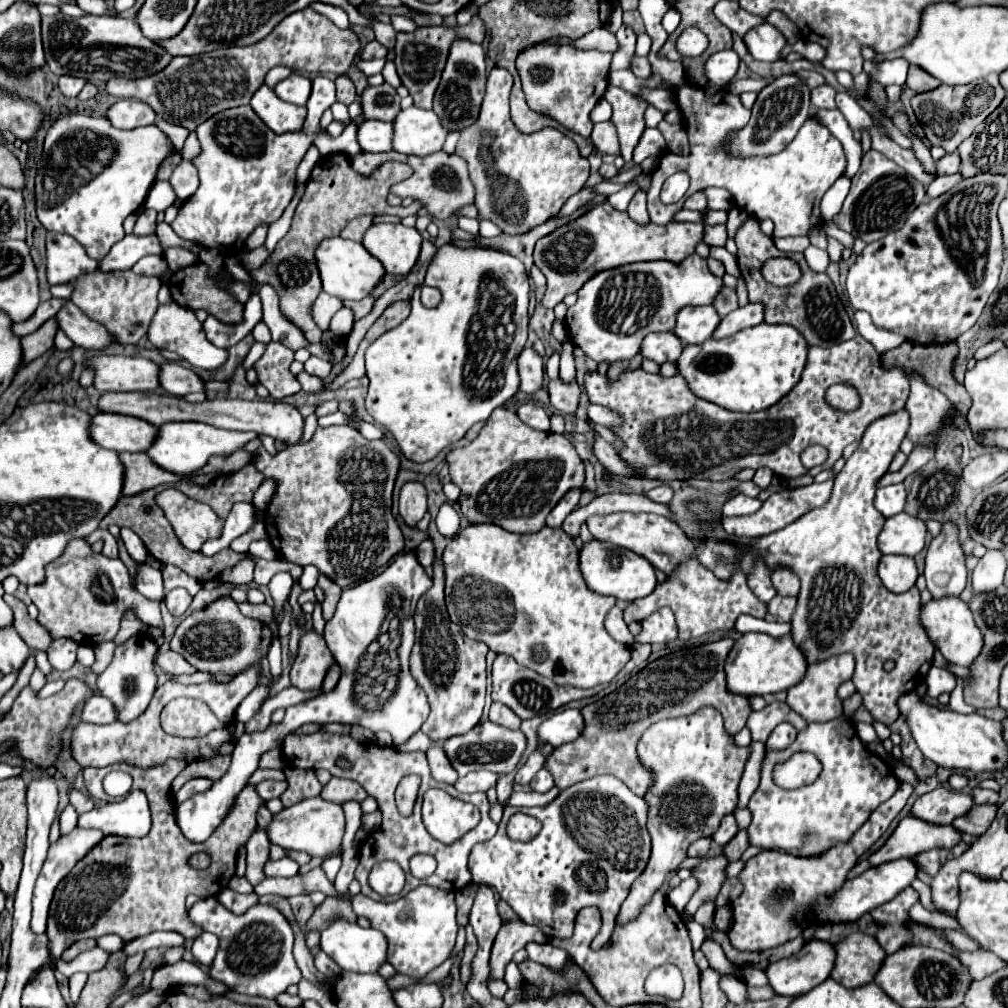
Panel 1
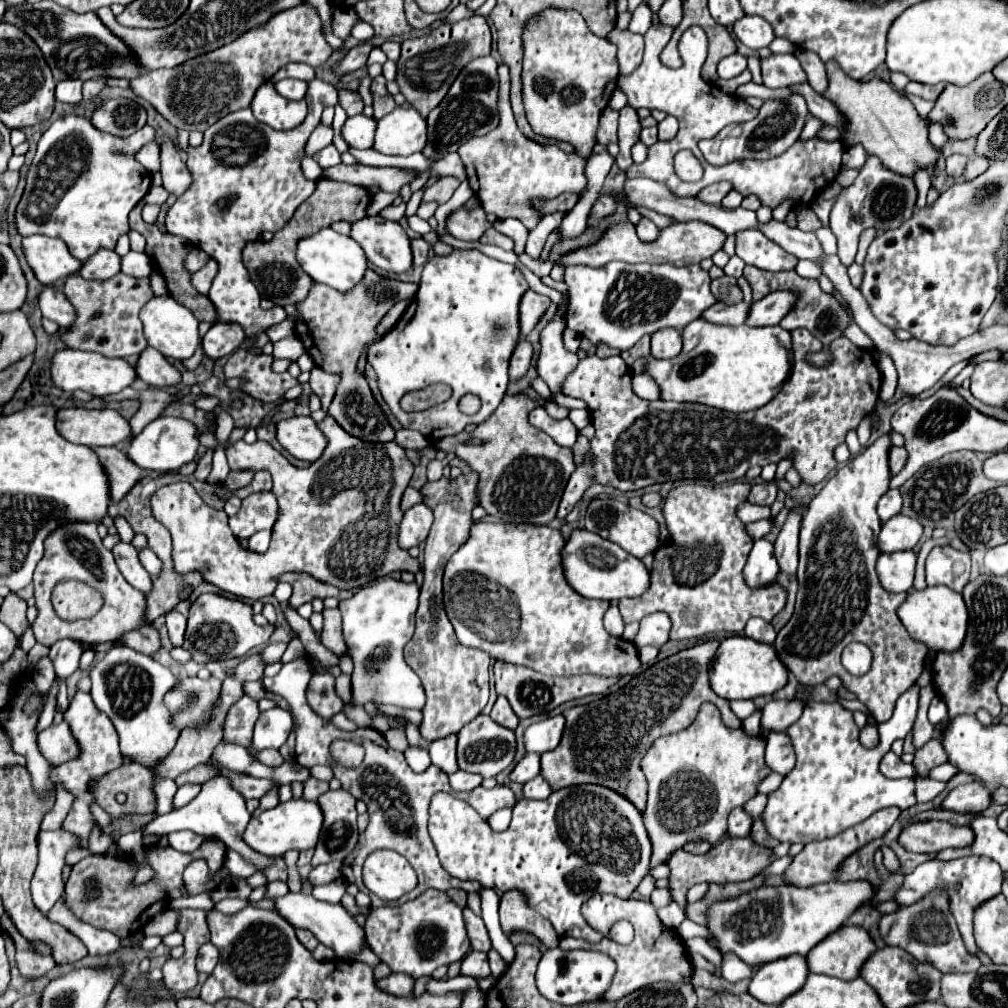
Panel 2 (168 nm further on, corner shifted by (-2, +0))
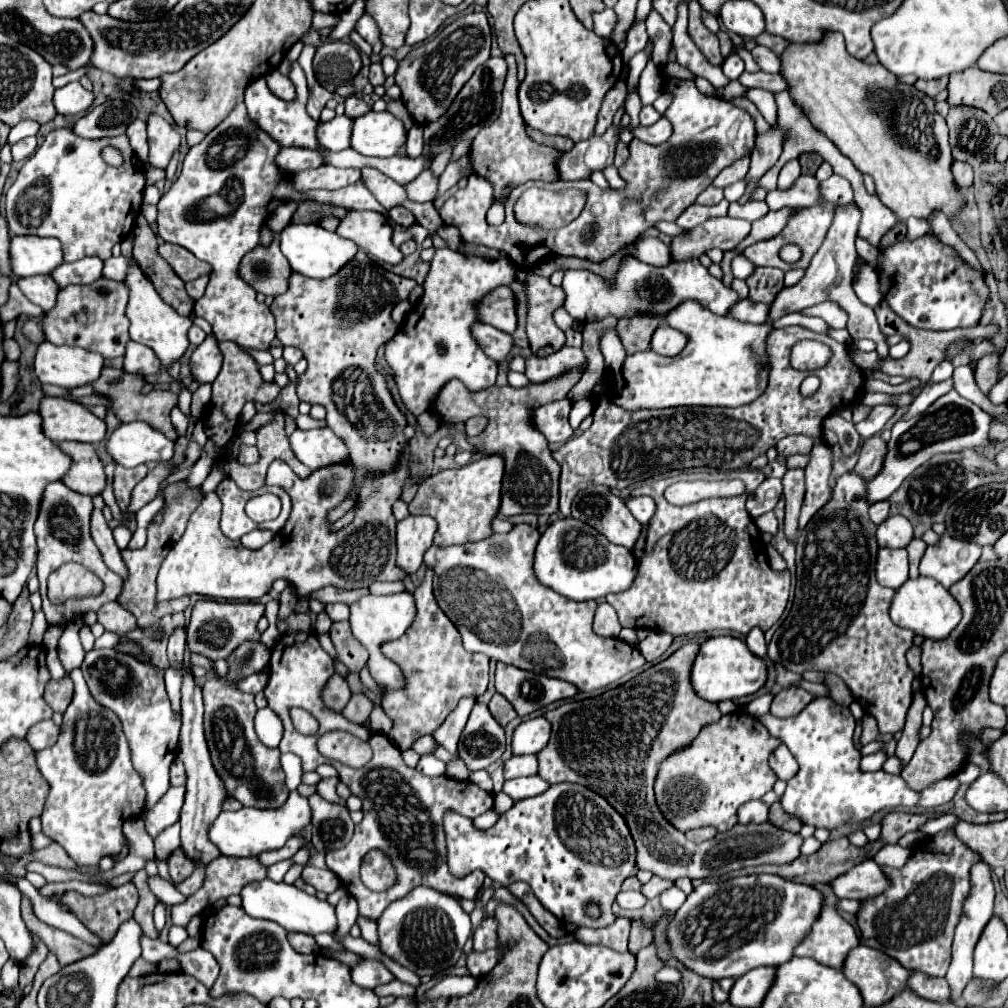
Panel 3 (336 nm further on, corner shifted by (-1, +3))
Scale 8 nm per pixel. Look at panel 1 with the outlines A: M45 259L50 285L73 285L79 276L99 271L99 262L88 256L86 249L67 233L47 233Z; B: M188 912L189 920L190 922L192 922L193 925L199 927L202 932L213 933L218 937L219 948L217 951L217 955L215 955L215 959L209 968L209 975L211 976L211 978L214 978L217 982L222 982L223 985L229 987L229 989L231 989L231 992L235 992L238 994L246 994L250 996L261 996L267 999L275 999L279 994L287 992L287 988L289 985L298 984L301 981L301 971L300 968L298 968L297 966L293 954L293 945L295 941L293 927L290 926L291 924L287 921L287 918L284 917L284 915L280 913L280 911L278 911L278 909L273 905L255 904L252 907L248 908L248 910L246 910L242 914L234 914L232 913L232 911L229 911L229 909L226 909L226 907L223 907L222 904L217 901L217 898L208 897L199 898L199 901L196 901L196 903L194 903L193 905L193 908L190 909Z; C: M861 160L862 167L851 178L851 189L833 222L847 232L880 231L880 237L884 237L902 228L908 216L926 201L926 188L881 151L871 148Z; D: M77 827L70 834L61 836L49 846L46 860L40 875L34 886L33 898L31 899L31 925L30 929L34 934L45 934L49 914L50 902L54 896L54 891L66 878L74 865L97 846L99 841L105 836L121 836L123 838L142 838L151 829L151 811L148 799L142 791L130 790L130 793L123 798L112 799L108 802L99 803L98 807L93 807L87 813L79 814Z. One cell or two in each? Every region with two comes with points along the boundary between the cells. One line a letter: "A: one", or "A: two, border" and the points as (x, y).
A: one
B: one
C: one
D: two, border (77, 827), (98, 828), (104, 836)

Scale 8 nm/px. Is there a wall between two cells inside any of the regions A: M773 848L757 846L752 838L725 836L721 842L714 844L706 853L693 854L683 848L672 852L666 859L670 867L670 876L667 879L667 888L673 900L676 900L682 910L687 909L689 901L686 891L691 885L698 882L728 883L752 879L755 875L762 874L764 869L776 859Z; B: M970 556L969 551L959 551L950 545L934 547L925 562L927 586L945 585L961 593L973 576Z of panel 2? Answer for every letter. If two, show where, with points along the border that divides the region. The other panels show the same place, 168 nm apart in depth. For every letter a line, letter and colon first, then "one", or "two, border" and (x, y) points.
A: one
B: one

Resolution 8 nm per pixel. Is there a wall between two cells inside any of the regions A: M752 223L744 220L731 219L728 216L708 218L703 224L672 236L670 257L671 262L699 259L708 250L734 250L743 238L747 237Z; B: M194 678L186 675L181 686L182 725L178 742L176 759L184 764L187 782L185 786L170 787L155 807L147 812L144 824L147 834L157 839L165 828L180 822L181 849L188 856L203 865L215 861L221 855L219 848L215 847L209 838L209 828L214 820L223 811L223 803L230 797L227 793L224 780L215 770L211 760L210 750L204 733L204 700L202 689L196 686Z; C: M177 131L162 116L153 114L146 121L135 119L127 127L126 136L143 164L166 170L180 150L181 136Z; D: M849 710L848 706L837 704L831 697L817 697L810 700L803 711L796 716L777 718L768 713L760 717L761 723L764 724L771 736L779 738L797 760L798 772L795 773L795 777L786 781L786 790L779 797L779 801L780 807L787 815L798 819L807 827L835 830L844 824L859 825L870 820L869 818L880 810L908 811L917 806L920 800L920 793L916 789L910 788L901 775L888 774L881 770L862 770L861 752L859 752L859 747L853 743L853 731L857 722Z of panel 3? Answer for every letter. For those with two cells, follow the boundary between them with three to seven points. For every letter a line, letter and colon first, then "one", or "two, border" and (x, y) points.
A: one
B: two, border (185, 786), (182, 804), (179, 821)
C: two, border (146, 121), (148, 143), (148, 164)
D: one

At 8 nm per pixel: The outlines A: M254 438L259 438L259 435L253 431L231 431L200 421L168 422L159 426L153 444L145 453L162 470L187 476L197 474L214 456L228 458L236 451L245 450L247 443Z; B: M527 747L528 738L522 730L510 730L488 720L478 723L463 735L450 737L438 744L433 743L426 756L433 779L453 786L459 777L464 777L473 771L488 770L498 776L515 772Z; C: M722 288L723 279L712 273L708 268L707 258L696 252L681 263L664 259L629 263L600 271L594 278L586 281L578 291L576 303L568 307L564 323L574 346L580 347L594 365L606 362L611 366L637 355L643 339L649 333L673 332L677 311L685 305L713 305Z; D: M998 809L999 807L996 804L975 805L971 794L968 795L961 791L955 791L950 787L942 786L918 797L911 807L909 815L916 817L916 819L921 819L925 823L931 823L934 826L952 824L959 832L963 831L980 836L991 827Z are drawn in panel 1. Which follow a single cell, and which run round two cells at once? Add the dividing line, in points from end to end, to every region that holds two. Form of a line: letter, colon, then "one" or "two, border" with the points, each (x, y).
A: one
B: two, border (440, 743), (449, 763), (459, 776)
C: one
D: two, border (974, 803), (970, 810), (958, 816), (950, 823)

